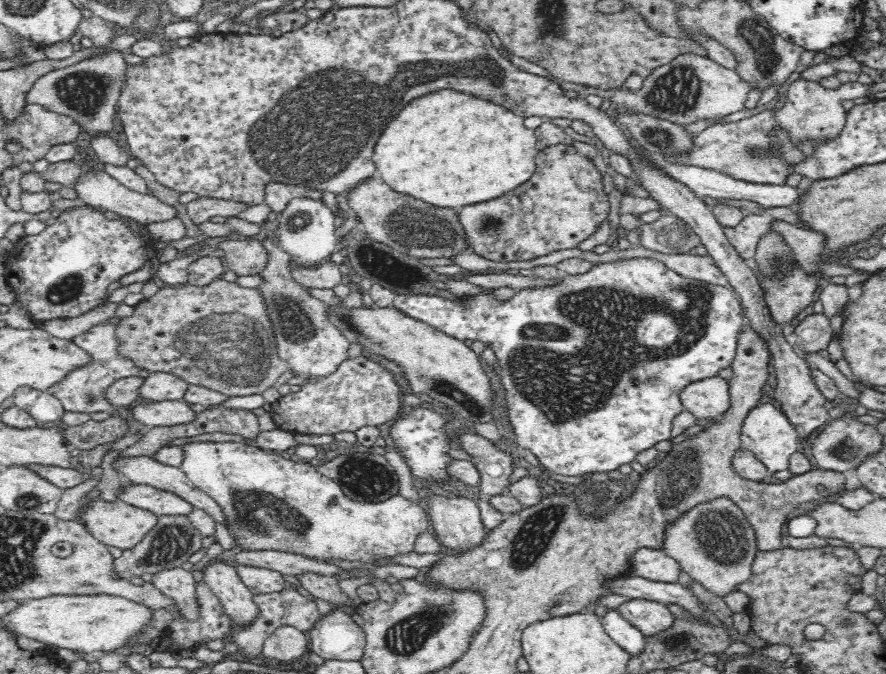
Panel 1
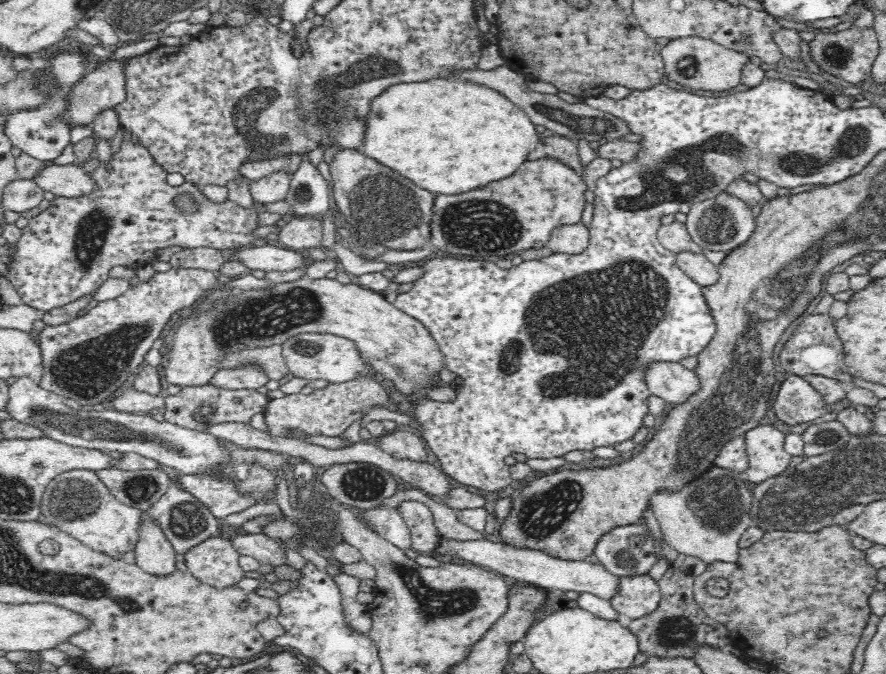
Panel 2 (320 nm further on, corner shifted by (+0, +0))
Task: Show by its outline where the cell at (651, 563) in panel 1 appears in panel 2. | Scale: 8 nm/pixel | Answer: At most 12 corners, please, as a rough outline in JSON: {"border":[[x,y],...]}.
{"border":[[645,524],[604,534],[593,559],[626,578],[658,556]]}

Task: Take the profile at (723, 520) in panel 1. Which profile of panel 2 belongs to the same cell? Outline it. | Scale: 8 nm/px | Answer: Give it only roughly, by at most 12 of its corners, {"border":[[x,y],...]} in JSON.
{"border":[[714,466],[650,506],[679,554],[738,562],[753,525],[742,474]]}

